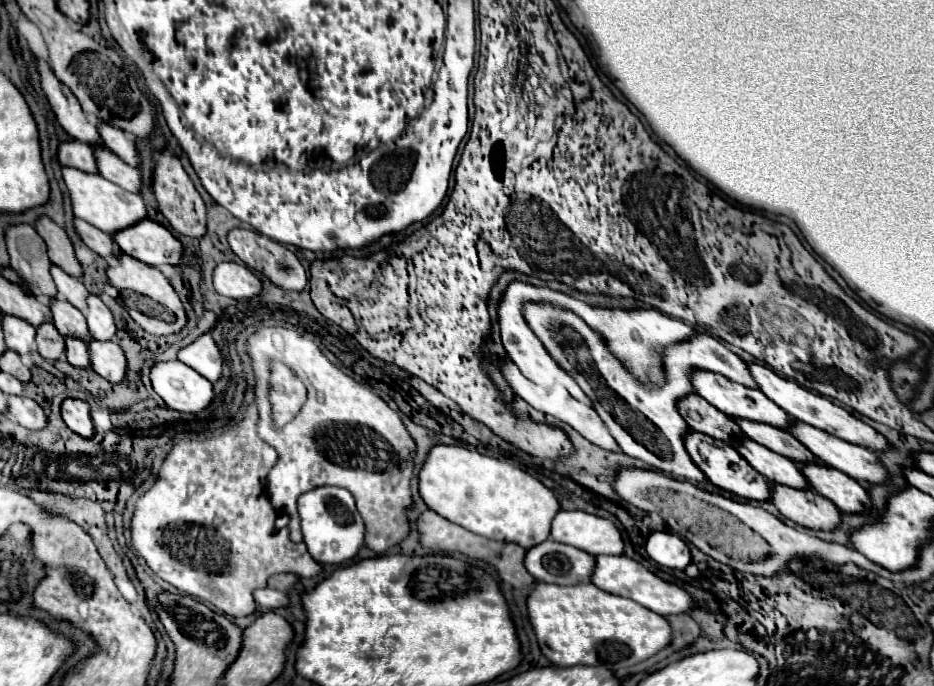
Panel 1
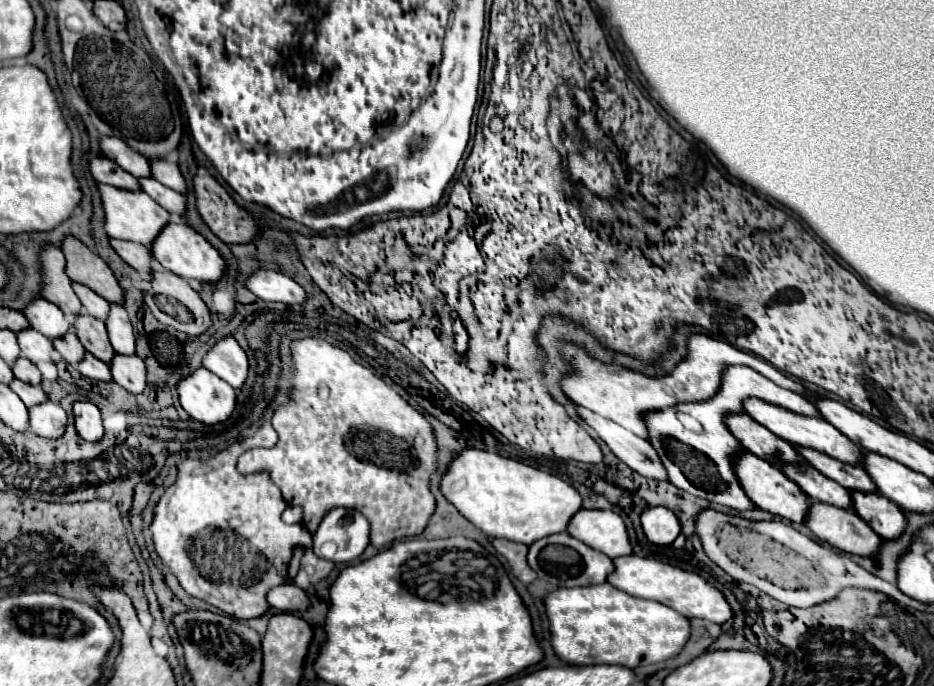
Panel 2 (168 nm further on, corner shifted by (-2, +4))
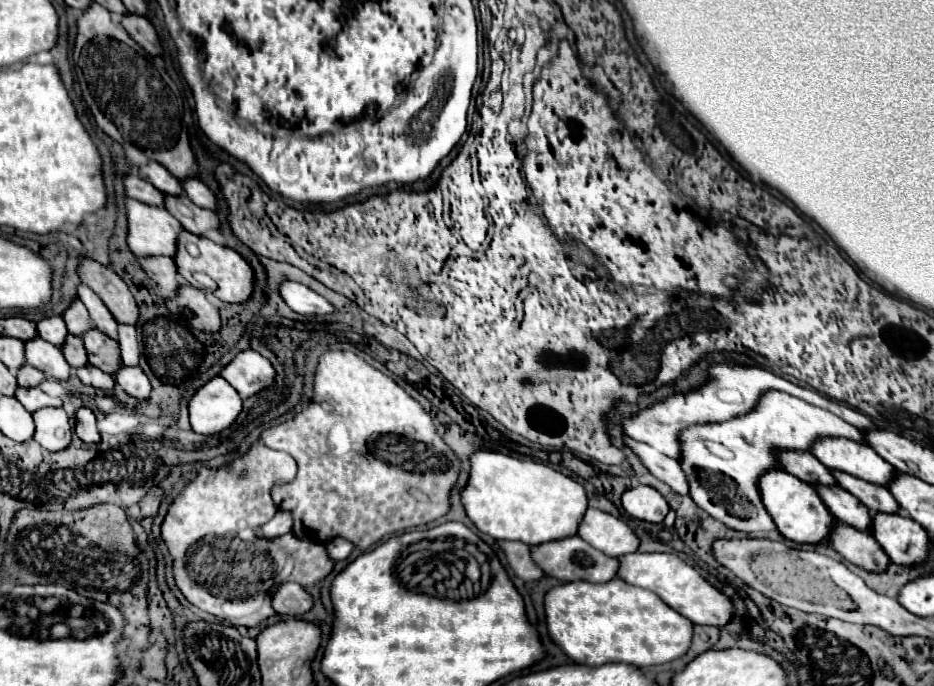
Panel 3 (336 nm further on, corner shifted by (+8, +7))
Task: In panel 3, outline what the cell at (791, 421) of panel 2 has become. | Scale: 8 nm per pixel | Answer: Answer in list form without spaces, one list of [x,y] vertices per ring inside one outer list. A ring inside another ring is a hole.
[[[819,439],[811,453],[831,471],[849,473],[875,485],[887,487],[897,475],[895,467],[883,461],[883,457],[879,457],[871,447],[849,439]]]

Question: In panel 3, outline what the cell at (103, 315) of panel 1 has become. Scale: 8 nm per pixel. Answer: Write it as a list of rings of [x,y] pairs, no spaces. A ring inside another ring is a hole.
[[[119,325],[119,345],[121,345],[121,357],[123,365],[139,365],[141,357],[141,345],[135,327],[129,325]]]

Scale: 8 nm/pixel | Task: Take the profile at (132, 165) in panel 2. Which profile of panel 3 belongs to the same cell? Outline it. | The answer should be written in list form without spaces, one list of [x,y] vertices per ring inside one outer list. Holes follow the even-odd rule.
[[[151,161],[149,165],[139,169],[139,177],[145,179],[147,183],[155,185],[159,191],[167,193],[167,195],[183,195],[183,187],[181,181],[177,177],[173,177],[163,165]]]

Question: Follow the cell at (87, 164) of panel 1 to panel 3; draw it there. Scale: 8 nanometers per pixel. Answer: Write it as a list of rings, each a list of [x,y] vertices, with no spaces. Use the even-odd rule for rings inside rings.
[[[129,175],[125,179],[125,189],[127,189],[127,195],[133,199],[139,199],[155,207],[165,207],[165,195],[137,175]]]

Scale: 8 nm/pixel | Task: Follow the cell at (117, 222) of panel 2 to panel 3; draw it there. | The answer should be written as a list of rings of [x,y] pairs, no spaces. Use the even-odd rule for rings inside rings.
[[[127,199],[127,243],[139,257],[175,257],[179,233],[185,227],[167,209]]]

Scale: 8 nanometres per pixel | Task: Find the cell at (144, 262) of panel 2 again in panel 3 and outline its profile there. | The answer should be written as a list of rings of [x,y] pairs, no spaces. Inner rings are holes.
[[[141,257],[139,263],[161,289],[165,289],[169,295],[179,293],[183,279],[179,277],[179,271],[175,269],[175,261],[171,257]]]

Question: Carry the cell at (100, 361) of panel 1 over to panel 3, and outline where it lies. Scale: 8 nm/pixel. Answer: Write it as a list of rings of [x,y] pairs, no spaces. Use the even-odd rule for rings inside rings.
[[[123,367],[115,379],[117,385],[121,385],[131,397],[141,401],[151,397],[151,383],[141,367]]]

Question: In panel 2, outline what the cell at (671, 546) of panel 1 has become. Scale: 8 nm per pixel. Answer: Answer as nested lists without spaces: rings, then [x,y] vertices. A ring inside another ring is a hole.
[[[661,506],[647,508],[641,516],[641,524],[647,540],[657,546],[671,546],[675,538],[681,534],[677,516]]]

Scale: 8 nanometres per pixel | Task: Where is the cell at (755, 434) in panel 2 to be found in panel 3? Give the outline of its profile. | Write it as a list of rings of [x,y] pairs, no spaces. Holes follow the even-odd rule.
[[[785,451],[781,455],[781,463],[783,463],[787,473],[803,479],[805,483],[827,485],[827,487],[835,487],[837,485],[837,479],[833,477],[833,473],[811,453]]]

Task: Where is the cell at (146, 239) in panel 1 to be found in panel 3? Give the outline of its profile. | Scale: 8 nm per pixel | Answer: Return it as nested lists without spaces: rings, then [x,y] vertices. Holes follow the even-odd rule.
[[[183,231],[181,237],[179,237],[179,251],[177,251],[177,257],[175,257],[175,263],[179,267],[179,273],[189,281],[193,283],[195,287],[203,289],[197,281],[195,281],[195,273],[205,273],[209,277],[213,277],[219,285],[219,289],[213,291],[215,297],[219,297],[223,303],[237,303],[237,305],[243,305],[251,299],[253,295],[253,283],[255,283],[255,275],[253,275],[253,269],[251,265],[235,251],[235,249],[229,249],[225,245],[219,245],[219,243],[213,243],[211,239],[205,239],[205,237],[197,237],[189,231]]]

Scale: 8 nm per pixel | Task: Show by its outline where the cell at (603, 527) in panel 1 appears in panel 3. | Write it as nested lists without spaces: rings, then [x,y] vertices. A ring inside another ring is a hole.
[[[587,509],[579,525],[579,537],[609,557],[635,553],[639,549],[639,537],[635,531],[619,517],[599,509]]]

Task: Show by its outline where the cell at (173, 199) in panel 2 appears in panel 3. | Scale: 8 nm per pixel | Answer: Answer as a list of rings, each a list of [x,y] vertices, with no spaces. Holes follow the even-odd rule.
[[[167,195],[165,199],[165,207],[167,211],[177,217],[183,227],[187,231],[191,231],[193,235],[203,237],[207,231],[219,231],[221,229],[221,221],[219,215],[215,211],[209,209],[201,209],[197,207],[193,201],[189,201],[187,197],[173,197]]]

